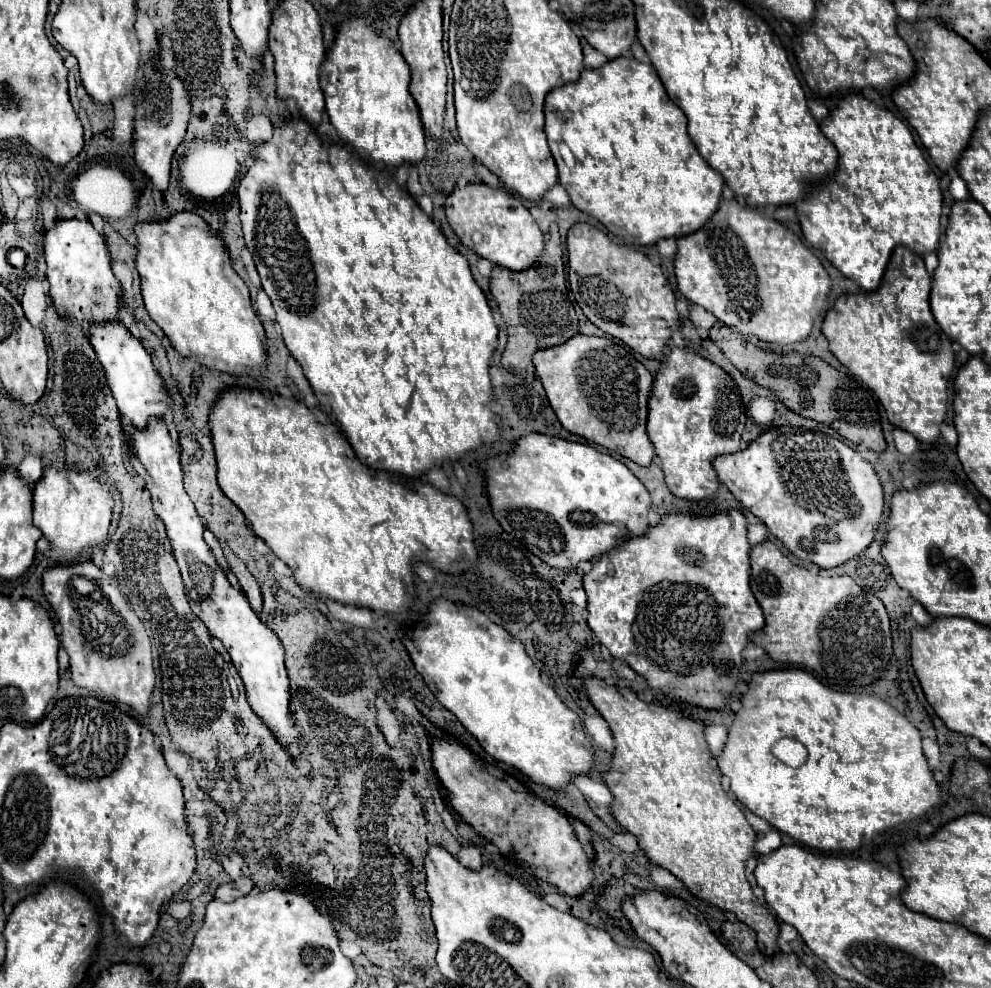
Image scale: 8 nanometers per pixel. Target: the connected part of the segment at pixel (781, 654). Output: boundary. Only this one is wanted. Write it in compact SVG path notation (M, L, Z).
M770 540L750 548L750 568L750 588L764 610L766 624L762 630L751 632L749 637L776 662L798 668L804 666L820 676L826 686L846 692L852 692L858 686L868 686L884 674L892 656L892 636L886 608L876 596L864 592L850 576L822 576L792 564Z

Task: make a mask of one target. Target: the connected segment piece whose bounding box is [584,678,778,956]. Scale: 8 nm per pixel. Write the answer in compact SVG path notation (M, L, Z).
M586 678L584 688L590 704L608 722L614 736L614 752L610 768L602 774L612 794L612 816L616 822L638 838L640 848L650 862L666 868L678 880L682 880L690 892L722 910L736 914L740 922L756 932L756 944L764 956L772 956L778 950L778 922L776 916L760 904L752 892L752 886L744 874L746 862L754 858L756 832L748 824L742 808L722 788L720 774L710 766L712 754L702 736L702 722L686 718L676 710L670 710L658 702L642 702L630 688L618 688L598 678Z

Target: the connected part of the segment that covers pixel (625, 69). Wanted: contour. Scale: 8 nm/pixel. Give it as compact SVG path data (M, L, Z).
M622 56L600 68L584 68L576 82L548 92L544 116L548 146L558 166L558 182L566 188L570 202L600 220L624 242L644 246L656 244L662 238L686 236L702 228L718 210L724 178L696 150L686 132L688 120L684 112L668 98L664 84L650 64Z

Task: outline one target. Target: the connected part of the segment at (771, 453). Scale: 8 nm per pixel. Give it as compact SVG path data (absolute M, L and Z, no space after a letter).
M778 426L762 432L744 450L714 458L720 482L760 518L800 560L834 568L872 542L884 510L874 468L838 436L820 430Z

